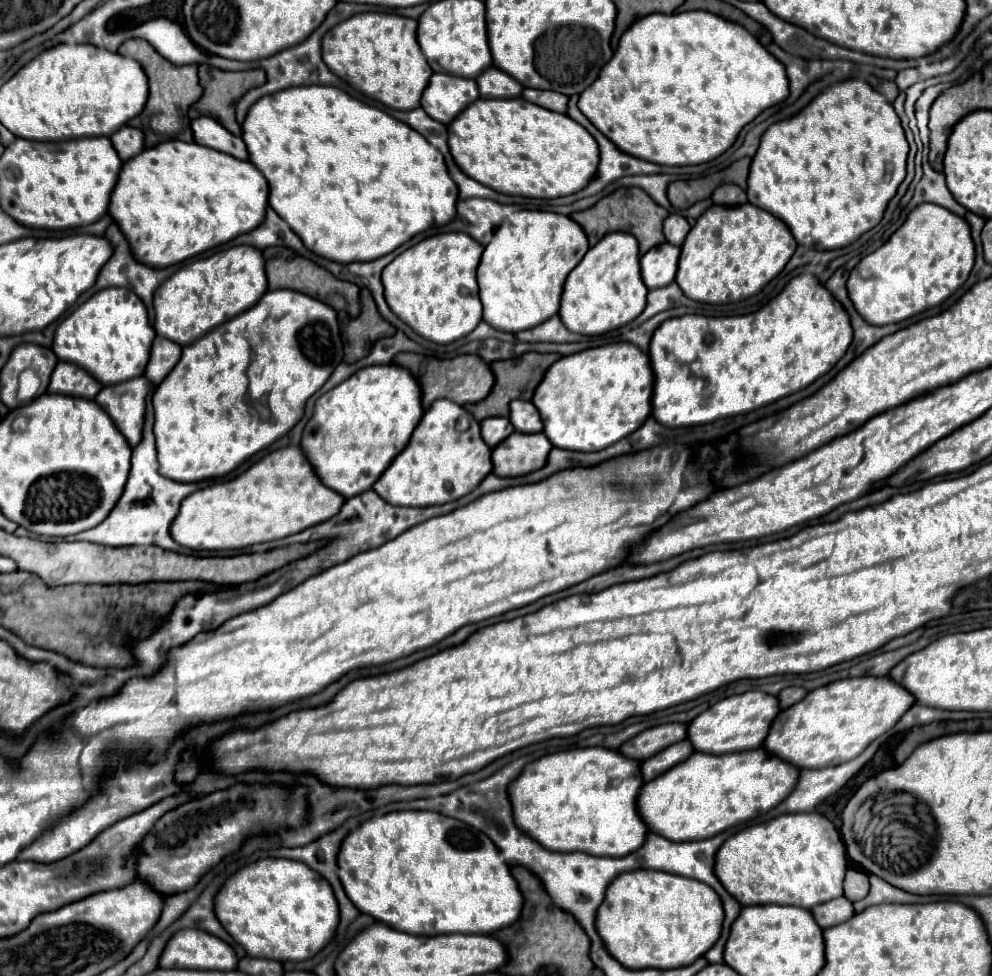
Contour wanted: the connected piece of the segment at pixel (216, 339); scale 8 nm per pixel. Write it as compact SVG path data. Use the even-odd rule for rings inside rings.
M277 289L277 291L267 291L261 301L257 305L253 305L251 309L243 311L241 315L237 315L235 319L231 319L229 323L225 323L225 333L221 329L213 331L213 333L207 333L203 335L201 339L189 343L183 347L181 351L181 359L179 363L173 367L173 371L157 385L157 391L153 395L153 409L155 409L155 423L153 423L153 433L155 433L155 443L157 443L157 461L159 461L159 471L161 475L165 475L167 479L173 479L173 481L179 481L179 483L193 483L193 481L203 481L203 479L209 479L209 477L223 477L227 473L231 473L235 467L239 467L245 459L249 459L251 455L255 455L257 451L269 447L273 441L277 441L279 437L283 437L301 417L303 417L303 409L305 409L305 401L315 393L319 391L321 385L325 385L325 381L329 379L329 375L333 373L333 369L341 363L343 359L343 343L341 343L341 337L339 337L339 325L337 325L337 313L327 307L325 303L309 297L309 295L303 295L299 291L289 291L289 289ZM231 325L239 327L239 325L245 325L249 331L245 331L245 337L239 341L241 343L229 343L231 341L231 335L229 329ZM255 339L267 339L271 341L271 345L267 343L267 351L263 351L263 347L259 347L255 343Z

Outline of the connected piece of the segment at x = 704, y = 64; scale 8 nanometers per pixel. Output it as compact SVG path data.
M685 11L685 13L677 13L677 15L653 13L653 15L647 15L639 21L635 21L623 33L613 59L601 69L601 75L593 81L593 85L589 85L579 95L579 109L587 115L587 119L595 127L601 127L601 133L607 139L613 139L613 143L617 143L617 147L621 147L621 151L625 151L629 155L637 155L639 159L649 159L651 163L659 163L659 165L699 165L699 163L707 163L707 161L719 157L721 153L725 153L747 123L751 123L763 109L783 103L787 97L789 97L789 81L787 81L785 65L779 59L773 59L773 55L769 55L769 51L757 41L757 37L753 37L745 27L725 21L713 13Z

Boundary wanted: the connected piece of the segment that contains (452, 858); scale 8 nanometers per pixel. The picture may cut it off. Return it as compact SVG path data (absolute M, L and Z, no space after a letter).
M393 811L361 823L341 845L339 879L361 913L413 935L493 933L513 925L523 909L517 881L497 845L483 831L435 811Z

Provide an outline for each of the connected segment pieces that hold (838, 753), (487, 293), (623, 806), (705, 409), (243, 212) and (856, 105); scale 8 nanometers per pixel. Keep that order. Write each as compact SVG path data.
M889 675L885 677L853 677L833 681L807 693L807 697L789 709L783 709L763 743L763 747L781 755L799 769L819 769L845 763L865 751L869 743L887 733L915 705L915 697Z
M517 211L501 223L477 267L483 321L505 333L519 333L547 321L559 311L563 283L587 253L583 229L565 215Z
M607 747L567 749L545 755L529 763L529 767L521 771L519 779L509 785L515 823L521 831L551 851L585 851L599 857L625 857L629 851L637 851L637 847L641 847L641 839L647 839L649 835L649 827L637 811L637 797L643 787L637 767L639 763L633 763L633 759L621 759L615 749Z
M795 277L775 299L763 309L741 317L703 317L683 315L663 321L649 343L649 359L653 369L651 417L665 427L693 427L713 423L723 417L755 411L781 397L809 387L817 377L825 375L847 351L851 343L851 325L845 309L835 297L813 277Z
M163 141L123 163L119 181L111 193L109 215L127 237L139 263L149 267L169 267L259 227L261 219L265 219L267 199L269 185L251 161L233 159L231 155L197 143Z
M861 79L821 91L795 117L773 123L753 157L747 199L779 217L803 247L841 249L873 229L905 179L909 145L893 105Z

